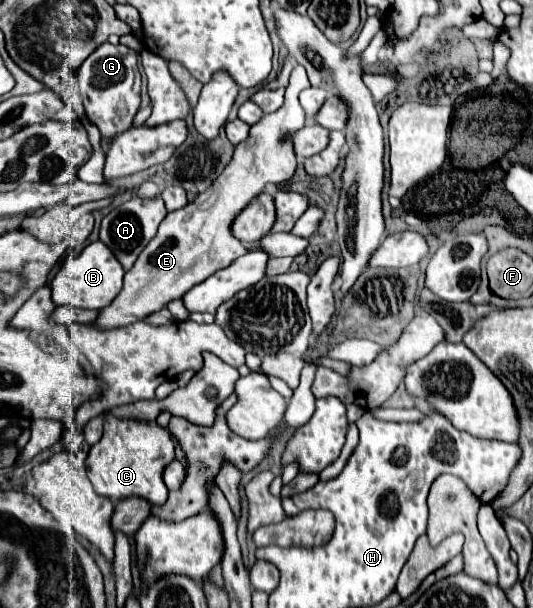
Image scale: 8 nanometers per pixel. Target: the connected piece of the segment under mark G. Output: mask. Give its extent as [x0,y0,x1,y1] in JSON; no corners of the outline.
[75,45,141,141]

